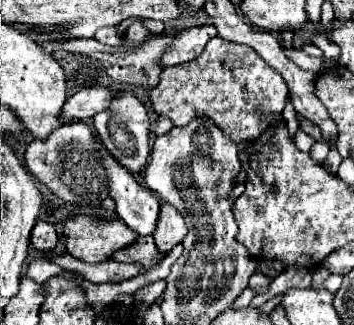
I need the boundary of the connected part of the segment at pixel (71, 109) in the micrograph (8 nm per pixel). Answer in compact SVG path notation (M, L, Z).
M82 88L76 94L72 94L70 98L66 98L60 116L64 122L68 120L88 120L94 114L102 112L106 108L106 104L110 104L110 96L114 94L114 90L110 88Z

